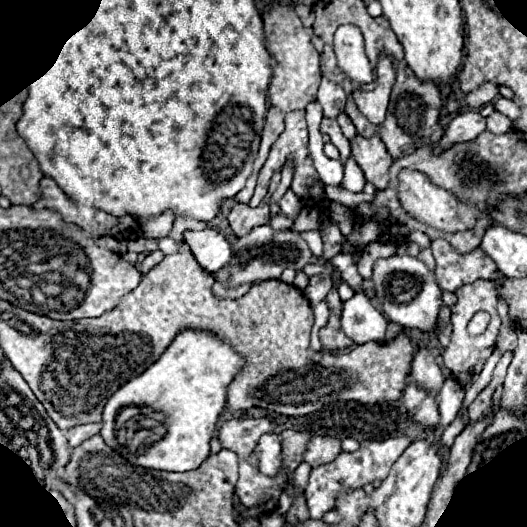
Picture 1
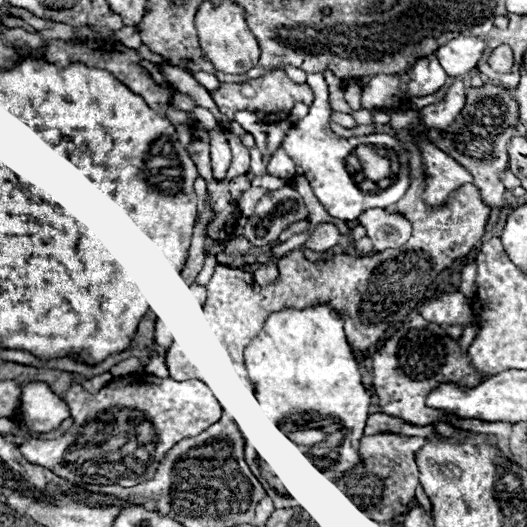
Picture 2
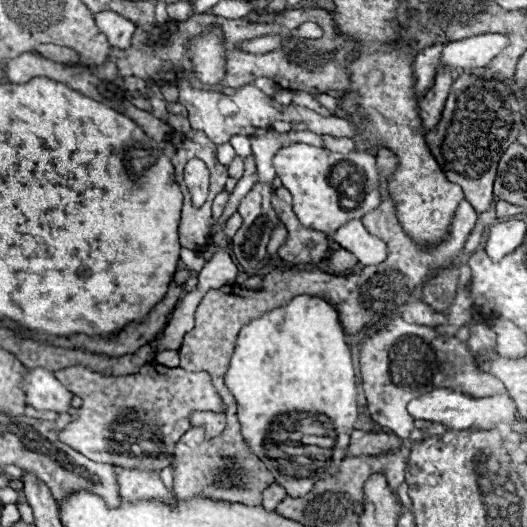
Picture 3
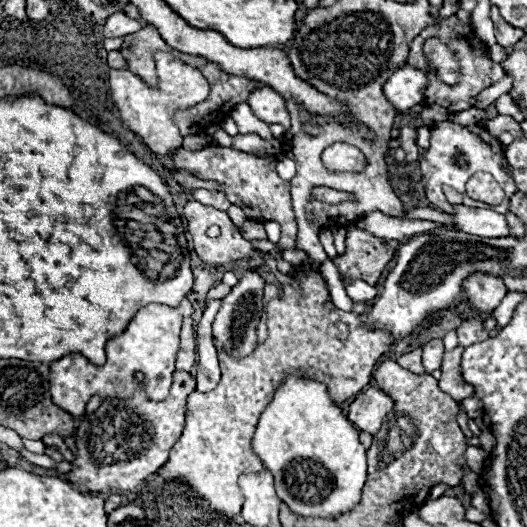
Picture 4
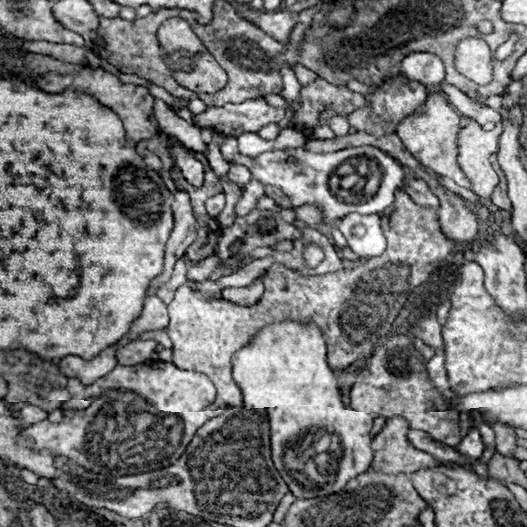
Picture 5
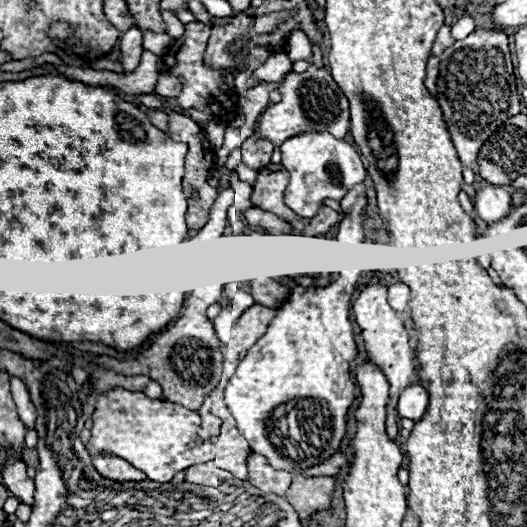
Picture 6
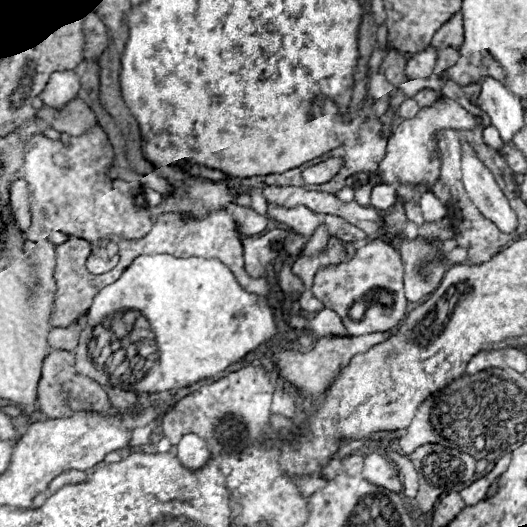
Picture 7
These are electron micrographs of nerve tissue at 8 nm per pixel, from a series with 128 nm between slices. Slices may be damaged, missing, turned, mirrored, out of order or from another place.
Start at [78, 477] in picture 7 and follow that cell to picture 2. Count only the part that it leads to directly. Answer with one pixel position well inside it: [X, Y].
[415, 524]

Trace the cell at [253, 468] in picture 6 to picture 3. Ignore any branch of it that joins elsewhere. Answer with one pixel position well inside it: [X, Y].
[275, 495]

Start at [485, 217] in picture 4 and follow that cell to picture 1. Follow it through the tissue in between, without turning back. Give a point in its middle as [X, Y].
[425, 373]

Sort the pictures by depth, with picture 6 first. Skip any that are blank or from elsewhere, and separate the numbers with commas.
6, 7, 3, 2, 5, 1, 4

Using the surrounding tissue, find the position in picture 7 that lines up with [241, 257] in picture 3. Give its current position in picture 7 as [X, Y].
[275, 234]

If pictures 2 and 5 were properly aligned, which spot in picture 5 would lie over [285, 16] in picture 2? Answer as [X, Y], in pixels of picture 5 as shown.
[254, 35]

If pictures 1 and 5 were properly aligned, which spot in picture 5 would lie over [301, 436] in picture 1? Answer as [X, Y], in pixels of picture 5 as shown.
[406, 351]

